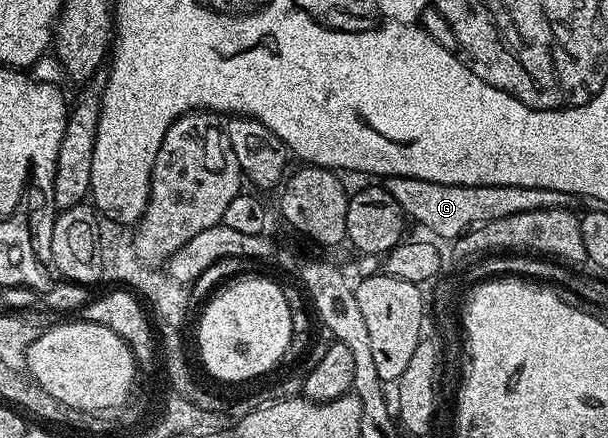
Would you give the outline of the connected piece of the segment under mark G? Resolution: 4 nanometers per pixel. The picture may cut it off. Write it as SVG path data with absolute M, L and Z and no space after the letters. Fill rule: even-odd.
M392 175L386 180L387 192L401 205L404 216L420 223L427 231L454 241L464 231L480 223L495 221L513 213L527 213L533 209L567 207L569 196L553 189L533 189L517 185L489 185L488 187L462 187L461 185L441 185L434 179L421 179L418 175Z

